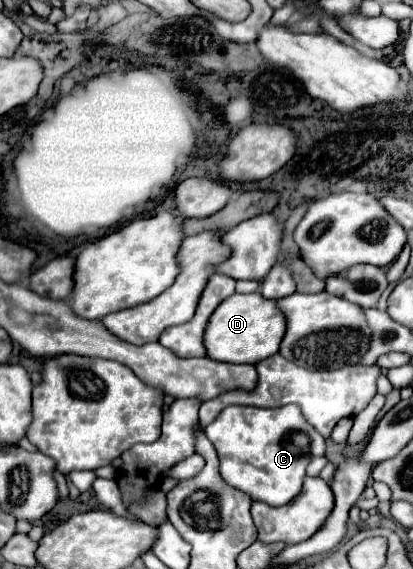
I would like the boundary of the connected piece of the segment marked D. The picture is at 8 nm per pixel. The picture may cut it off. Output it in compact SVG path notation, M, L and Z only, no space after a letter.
M234 293L224 299L208 321L204 345L208 357L226 363L258 363L280 351L280 341L286 333L286 317L274 299L264 299L260 293Z

